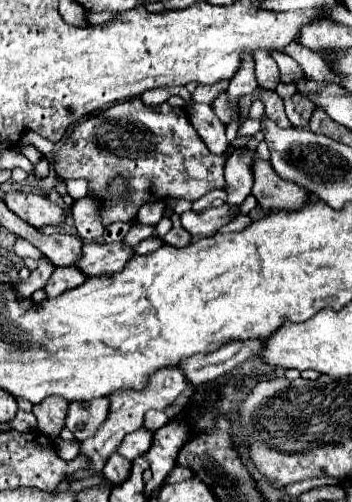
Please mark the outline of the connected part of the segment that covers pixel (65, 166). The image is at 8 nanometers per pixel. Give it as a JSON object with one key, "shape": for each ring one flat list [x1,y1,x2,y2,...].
{"shape":[[140,98,114,104,76,124,54,156,58,176,88,178,90,192,104,198,108,196,106,184,116,174,124,174,130,180,132,196,128,200,108,198,108,206,102,212,104,226,112,222,130,222,138,208,148,202,148,192,156,200,170,196,194,202,210,190,224,188,224,162,226,154,218,156,208,150,182,108,172,108,166,102,146,106]]}

